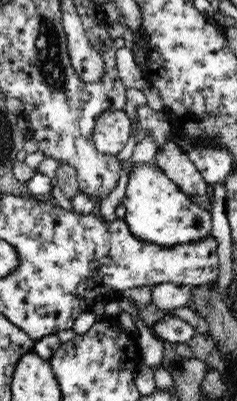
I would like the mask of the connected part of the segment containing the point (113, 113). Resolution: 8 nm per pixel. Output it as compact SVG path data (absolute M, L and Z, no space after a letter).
M108 110L96 117L93 142L100 153L116 157L132 135L132 121L124 110Z

